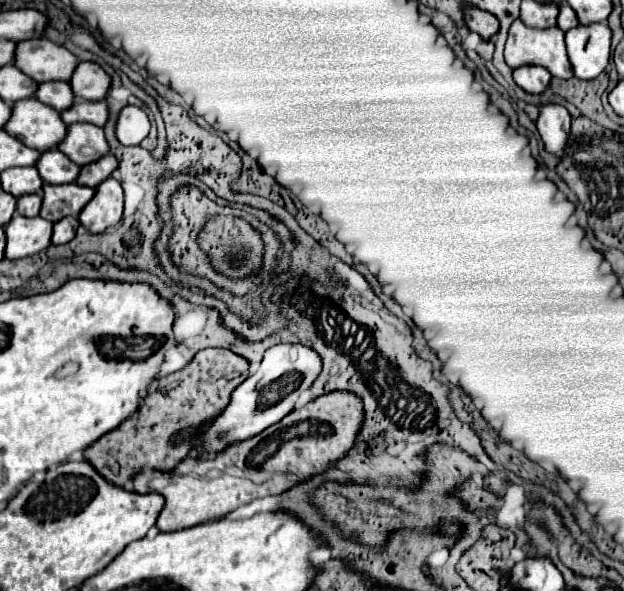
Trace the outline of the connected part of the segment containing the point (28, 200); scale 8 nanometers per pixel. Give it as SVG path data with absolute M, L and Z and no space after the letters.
M27 194L17 198L17 214L21 216L39 216L41 194Z

